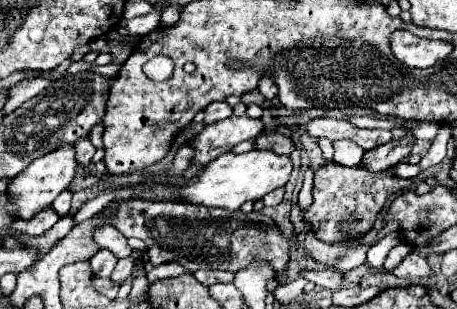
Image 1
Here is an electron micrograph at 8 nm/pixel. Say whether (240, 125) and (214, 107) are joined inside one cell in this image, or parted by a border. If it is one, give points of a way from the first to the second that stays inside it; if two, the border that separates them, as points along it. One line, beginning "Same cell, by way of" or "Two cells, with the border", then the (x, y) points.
Two cells, with the border (206, 125), (211, 125), (213, 124), (213, 122), (218, 122), (219, 120), (225, 119), (226, 117), (233, 115)

